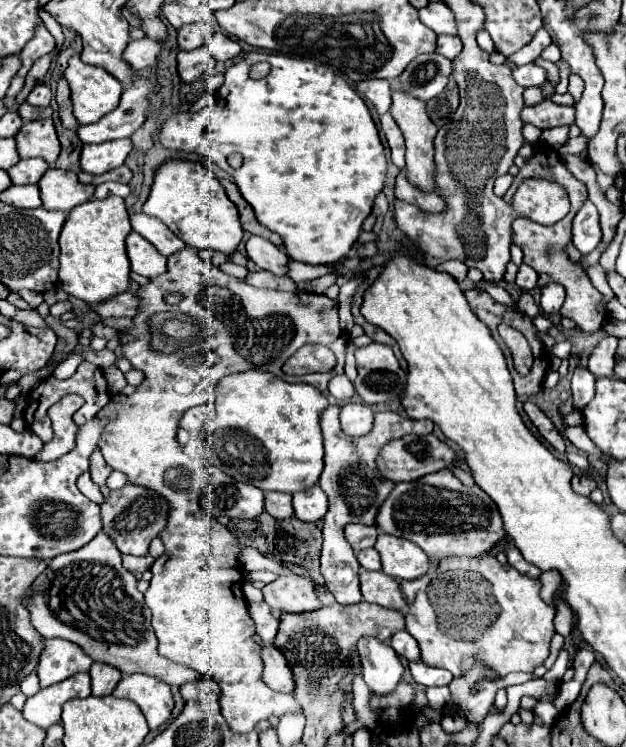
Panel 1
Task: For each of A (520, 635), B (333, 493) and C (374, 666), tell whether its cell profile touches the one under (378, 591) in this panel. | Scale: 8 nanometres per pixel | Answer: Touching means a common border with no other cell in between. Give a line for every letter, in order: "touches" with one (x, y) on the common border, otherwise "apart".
A: touches (404, 596)
B: touches (359, 584)
C: apart

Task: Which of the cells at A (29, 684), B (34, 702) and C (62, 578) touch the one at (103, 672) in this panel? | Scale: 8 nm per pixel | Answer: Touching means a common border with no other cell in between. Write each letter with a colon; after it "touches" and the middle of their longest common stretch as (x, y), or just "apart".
A: apart
B: touches (90, 682)
C: touches (112, 665)

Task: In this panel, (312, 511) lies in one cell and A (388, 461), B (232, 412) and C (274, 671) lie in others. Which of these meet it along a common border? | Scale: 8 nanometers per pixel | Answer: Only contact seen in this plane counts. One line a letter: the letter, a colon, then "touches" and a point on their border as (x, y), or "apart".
A: apart
B: touches (306, 488)
C: apart

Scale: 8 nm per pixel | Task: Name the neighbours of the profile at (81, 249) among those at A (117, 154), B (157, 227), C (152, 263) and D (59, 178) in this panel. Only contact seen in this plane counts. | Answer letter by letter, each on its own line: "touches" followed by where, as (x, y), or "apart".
A: apart
B: touches (130, 222)
C: touches (126, 251)
D: touches (80, 204)

